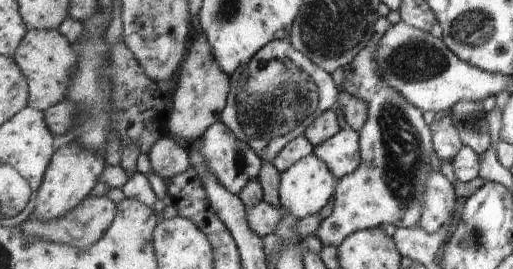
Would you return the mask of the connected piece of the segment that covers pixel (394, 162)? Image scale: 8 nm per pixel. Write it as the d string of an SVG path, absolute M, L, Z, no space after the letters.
M387 18L376 24L372 42L351 63L352 76L339 90L344 90L367 103L368 119L359 134L359 152L362 161L356 170L345 175L339 183L334 198L334 211L314 234L323 246L340 246L350 234L381 226L419 227L423 211L423 194L426 192L433 132L422 118L418 107L408 103L398 91L387 86L377 70L375 48L382 35L391 29Z

